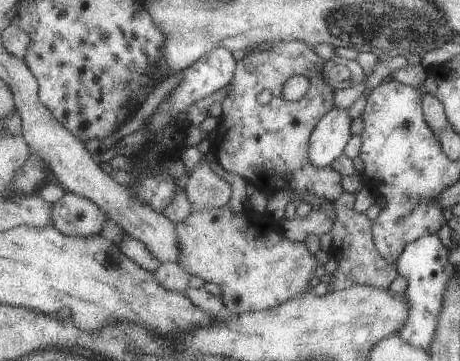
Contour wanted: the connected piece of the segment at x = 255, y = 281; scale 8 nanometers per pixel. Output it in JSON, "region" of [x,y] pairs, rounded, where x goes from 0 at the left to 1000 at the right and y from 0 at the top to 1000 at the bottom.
{"region":[[[502,568],[485,579],[420,587],[393,618],[383,620],[391,657],[393,717],[389,729],[415,759],[428,762],[443,778],[470,784],[483,814],[487,845],[507,870],[550,867],[598,856],[620,834],[667,812],[676,798],[672,778],[685,767],[689,712],[659,668],[624,662],[624,645],[611,629],[607,609],[572,590],[511,590]]]}

